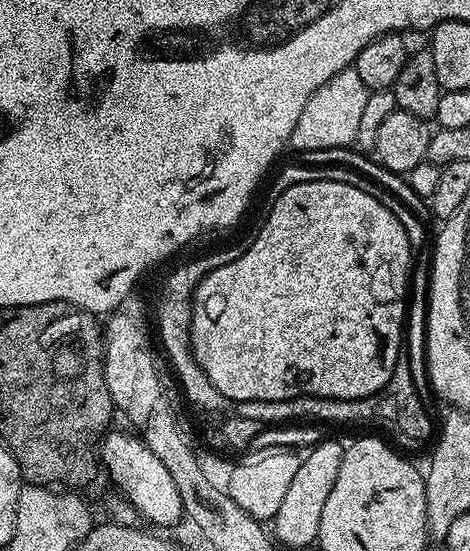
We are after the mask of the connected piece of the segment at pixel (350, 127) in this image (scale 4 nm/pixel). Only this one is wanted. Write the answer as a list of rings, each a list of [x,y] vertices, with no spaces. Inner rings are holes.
[[[353,66],[335,74],[320,90],[308,98],[296,130],[292,130],[289,147],[298,152],[315,152],[321,148],[344,148],[354,144],[356,130],[360,130],[360,117],[364,115],[364,102],[368,89]]]

